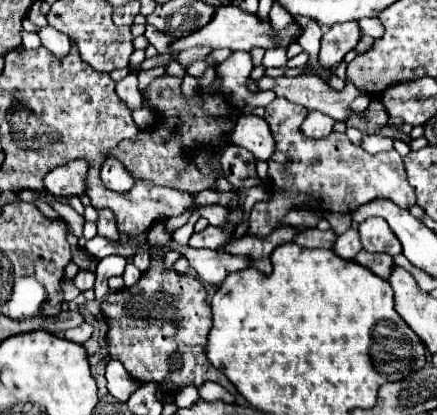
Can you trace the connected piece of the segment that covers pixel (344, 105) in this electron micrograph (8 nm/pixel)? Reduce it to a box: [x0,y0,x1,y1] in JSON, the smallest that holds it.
[256,75,368,121]

